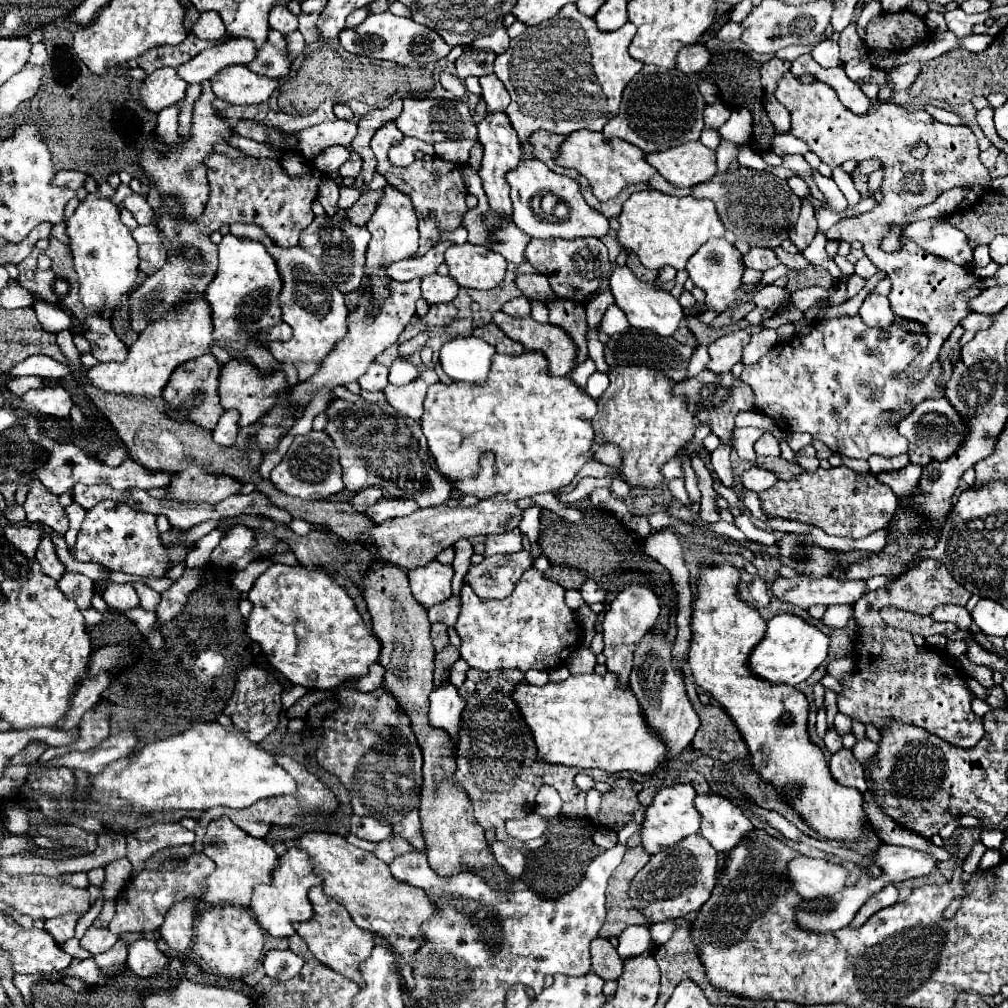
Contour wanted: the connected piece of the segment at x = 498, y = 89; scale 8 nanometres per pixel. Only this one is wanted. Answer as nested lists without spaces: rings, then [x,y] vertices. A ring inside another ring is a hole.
[[[495,73],[483,75],[479,81],[483,87],[481,95],[487,103],[487,111],[505,111],[509,105],[509,93],[507,93],[503,81]]]

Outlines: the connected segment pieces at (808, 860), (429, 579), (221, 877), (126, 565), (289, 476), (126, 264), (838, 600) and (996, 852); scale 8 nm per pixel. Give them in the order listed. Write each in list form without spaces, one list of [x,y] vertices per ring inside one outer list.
[[[797,855],[789,861],[785,883],[803,899],[815,899],[829,897],[837,893],[837,889],[843,889],[845,877],[847,871],[841,865],[833,865],[825,859]]]
[[[433,561],[421,569],[409,571],[407,575],[409,575],[409,587],[413,591],[413,597],[425,609],[439,605],[451,597],[451,577],[453,577],[451,565]]]
[[[219,817],[209,823],[203,853],[209,859],[213,859],[217,865],[213,875],[207,877],[209,887],[203,895],[203,901],[209,907],[221,905],[221,903],[249,907],[253,887],[257,883],[271,883],[273,871],[277,869],[277,855],[275,855],[273,847],[267,845],[263,839],[257,839],[257,837],[245,833],[229,817]]]
[[[105,499],[87,511],[87,517],[77,537],[77,545],[75,549],[71,549],[71,555],[77,561],[101,563],[107,569],[123,571],[141,579],[167,577],[171,569],[169,549],[161,543],[155,521],[157,517],[151,513],[135,511],[125,503]]]
[[[309,431],[307,435],[297,435],[285,457],[271,471],[271,481],[277,489],[301,499],[327,499],[343,491],[345,483],[341,477],[343,467],[339,463],[339,449],[325,431]]]
[[[89,193],[87,199],[81,201],[79,207],[75,209],[73,217],[67,219],[67,235],[71,239],[75,271],[79,275],[79,297],[81,297],[83,305],[89,311],[95,311],[99,315],[103,315],[107,311],[113,313],[115,309],[119,309],[119,305],[125,301],[125,297],[129,293],[133,293],[139,285],[139,245],[133,239],[131,231],[121,223],[117,205],[95,193]]]
[[[801,575],[795,579],[779,577],[773,581],[773,593],[787,603],[799,607],[811,605],[855,605],[857,599],[867,591],[865,581],[841,581],[831,575],[825,577],[809,577]]]
[[[987,849],[984,855],[982,856],[978,869],[991,869],[991,867],[995,867],[1001,863],[1002,857],[999,849]]]

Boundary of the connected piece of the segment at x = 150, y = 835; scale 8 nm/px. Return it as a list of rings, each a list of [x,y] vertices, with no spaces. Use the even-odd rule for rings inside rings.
[[[155,823],[127,835],[127,857],[133,863],[130,879],[143,871],[145,861],[161,849],[193,843],[195,833],[181,823]]]

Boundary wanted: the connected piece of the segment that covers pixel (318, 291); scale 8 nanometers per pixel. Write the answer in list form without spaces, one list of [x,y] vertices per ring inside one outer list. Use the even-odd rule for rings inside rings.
[[[271,243],[271,253],[281,269],[283,291],[281,291],[281,309],[283,321],[293,327],[293,339],[287,343],[273,343],[269,347],[271,355],[279,363],[317,363],[321,365],[327,355],[337,347],[339,341],[347,337],[347,307],[343,293],[337,293],[335,285],[325,277],[321,261],[305,253],[299,245],[293,249],[277,249]]]

